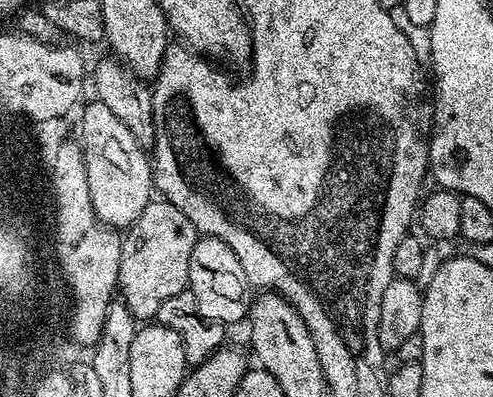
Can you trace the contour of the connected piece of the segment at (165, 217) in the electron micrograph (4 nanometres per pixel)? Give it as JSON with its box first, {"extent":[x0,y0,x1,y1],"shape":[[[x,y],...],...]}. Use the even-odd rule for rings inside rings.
{"extent":[118,198,200,322],"shape":[[[158,198],[151,202],[139,218],[133,225],[125,229],[124,235],[122,236],[122,253],[120,254],[120,270],[118,271],[118,288],[120,289],[120,296],[126,299],[126,308],[134,316],[139,316],[142,322],[149,321],[162,308],[162,303],[165,300],[170,300],[173,296],[178,296],[182,291],[187,291],[188,285],[190,283],[190,274],[192,271],[192,263],[190,264],[190,259],[194,256],[194,243],[200,240],[199,233],[196,231],[194,224],[188,222],[188,218],[184,218],[184,214],[180,214],[180,210],[176,210],[176,206],[172,206],[166,199]]]}

